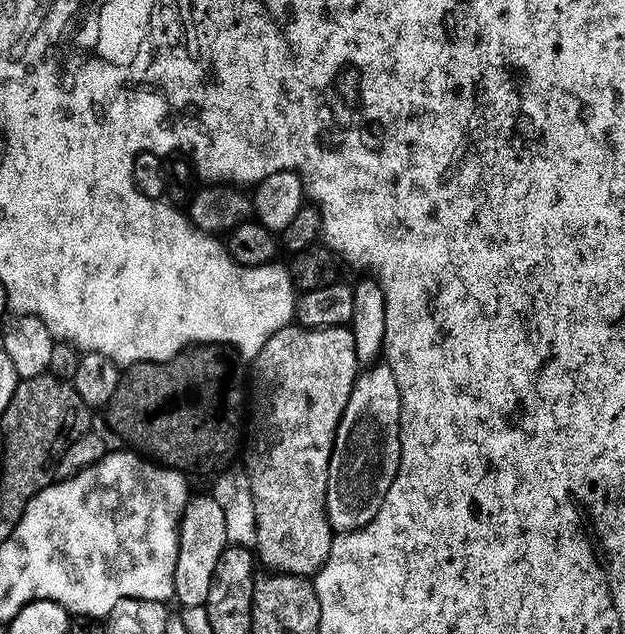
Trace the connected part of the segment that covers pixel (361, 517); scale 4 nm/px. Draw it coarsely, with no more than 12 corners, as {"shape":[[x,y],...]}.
{"shape":[[363,372],[336,457],[338,521],[373,523],[402,471],[402,385]]}

